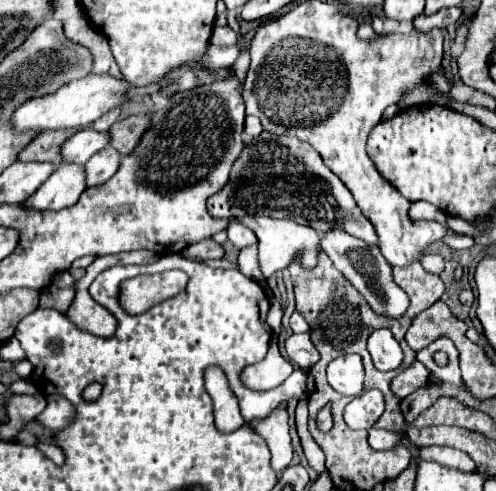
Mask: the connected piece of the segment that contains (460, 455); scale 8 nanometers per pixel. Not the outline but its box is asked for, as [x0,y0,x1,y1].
[421,446,475,472]

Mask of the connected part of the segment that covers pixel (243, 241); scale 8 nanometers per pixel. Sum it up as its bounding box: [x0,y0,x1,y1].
[227,222,257,250]

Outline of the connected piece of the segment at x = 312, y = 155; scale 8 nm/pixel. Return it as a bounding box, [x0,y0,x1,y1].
[207,132,377,244]

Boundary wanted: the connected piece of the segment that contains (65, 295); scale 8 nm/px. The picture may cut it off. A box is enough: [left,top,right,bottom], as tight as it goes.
[39,285,75,312]

